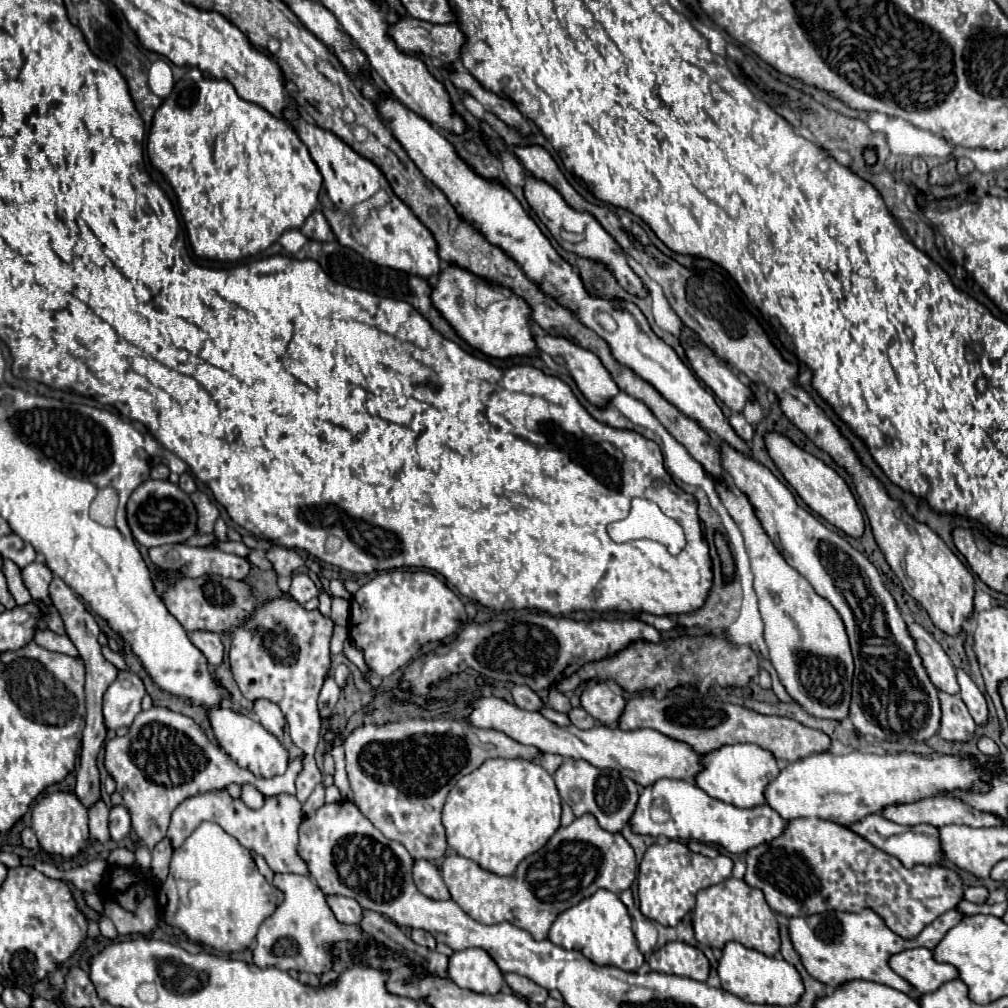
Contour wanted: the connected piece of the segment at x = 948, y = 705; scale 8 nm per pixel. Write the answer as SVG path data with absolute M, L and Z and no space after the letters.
M938 691L940 697L940 729L938 735L946 741L970 741L974 739L976 723L970 719L970 713L958 695L948 695Z

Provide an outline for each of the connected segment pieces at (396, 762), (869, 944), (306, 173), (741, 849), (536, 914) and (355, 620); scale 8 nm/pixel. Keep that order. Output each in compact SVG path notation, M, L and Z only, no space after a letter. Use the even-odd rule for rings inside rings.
M408 719L388 725L362 725L346 741L346 773L354 801L362 815L392 841L402 843L414 859L440 859L446 853L446 833L440 813L456 781L492 757L540 757L536 747L526 747L494 729L478 729L452 719Z
M864 909L862 913L826 911L820 915L792 917L790 919L790 939L802 959L802 965L806 967L806 971L816 981L820 981L832 989L836 989L848 981L864 979L864 981L882 983L882 985L898 989L906 995L912 995L914 987L890 969L888 959L896 953L902 953L902 951L914 949L914 947L934 949L944 939L944 935L962 921L962 917L964 915L958 913L956 909L946 911L936 921L932 921L916 939L908 941L908 939L902 939L900 935L896 935L894 931L890 931L886 927L886 923L870 909Z
M180 79L174 85L174 91L156 109L154 119L152 119L152 127L150 127L150 133L148 133L148 145L146 147L148 147L148 157L150 157L152 167L158 169L164 175L164 179L170 183L170 187L174 189L174 193L178 197L178 209L180 209L180 215L184 219L192 251L200 257L218 259L218 261L238 261L238 259L252 257L252 255L268 249L274 241L278 241L278 237L284 231L300 229L302 223L306 221L306 217L318 207L318 191L322 187L322 175L320 175L316 163L312 161L312 157L308 153L308 147L298 139L296 131L288 125L286 119L278 119L272 113L268 113L266 109L262 109L260 105L240 99L236 95L234 87L224 79L200 79L200 81Z
M660 779L650 787L644 787L638 807L630 819L634 833L666 837L666 839L682 839L682 841L700 841L720 845L730 853L746 853L752 847L774 841L784 833L788 821L782 819L772 807L758 805L752 809L740 809L730 803L722 803L720 799L710 797L704 789L684 779ZM656 797L664 797L670 805L670 819L666 823L654 823L650 819L650 805Z
M586 813L576 817L572 825L560 827L550 841L536 853L528 855L510 877L500 877L490 871L484 871L474 861L450 855L444 859L442 877L452 893L452 899L466 911L472 919L484 925L512 923L528 931L534 939L546 939L554 919L580 903L584 897L592 895L598 889L608 889L622 893L630 889L636 879L636 855L630 843L620 833L604 831L594 815ZM588 845L590 845L590 883L582 883L588 871Z
M408 569L378 573L356 591L350 611L350 639L378 677L392 675L410 663L422 645L444 641L466 623L464 603L444 581L432 573Z

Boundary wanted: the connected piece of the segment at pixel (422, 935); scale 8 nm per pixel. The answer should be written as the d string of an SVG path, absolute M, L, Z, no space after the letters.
M412 929L412 939L414 939L414 943L426 945L426 947L430 947L430 949L436 947L436 941L434 941L426 931L422 931L422 929Z

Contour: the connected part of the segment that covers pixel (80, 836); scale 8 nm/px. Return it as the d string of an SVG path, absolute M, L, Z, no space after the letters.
M50 793L42 801L36 803L32 809L32 829L40 841L40 847L46 853L52 855L62 855L62 857L72 857L82 851L82 847L88 843L88 809L78 803L78 797L72 793Z

